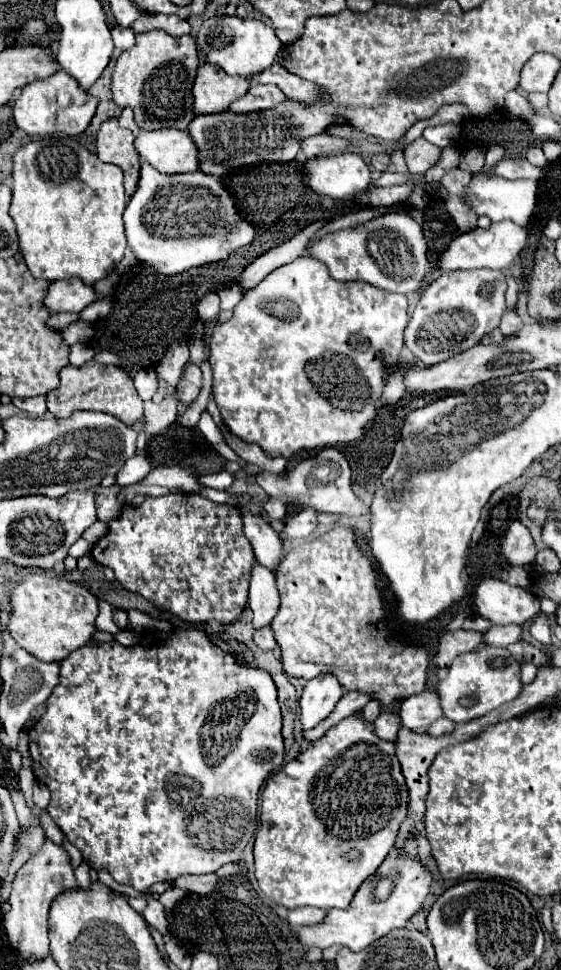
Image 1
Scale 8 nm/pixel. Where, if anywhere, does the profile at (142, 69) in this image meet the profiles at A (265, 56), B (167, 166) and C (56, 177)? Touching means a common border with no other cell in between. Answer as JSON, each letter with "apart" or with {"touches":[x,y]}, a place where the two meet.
{"A":{"touches":[197,51]},"B":{"touches":[165,128]},"C":"apart"}

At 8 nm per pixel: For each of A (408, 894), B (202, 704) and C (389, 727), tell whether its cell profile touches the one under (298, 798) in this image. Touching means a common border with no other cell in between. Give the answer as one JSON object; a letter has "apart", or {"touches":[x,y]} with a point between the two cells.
{"A":{"touches":[364,881]},"B":{"touches":[273,773]},"C":{"touches":[380,737]}}

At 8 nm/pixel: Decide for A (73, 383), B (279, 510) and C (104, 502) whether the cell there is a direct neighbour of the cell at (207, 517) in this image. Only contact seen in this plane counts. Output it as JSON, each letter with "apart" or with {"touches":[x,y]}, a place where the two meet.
{"A":"apart","B":"apart","C":{"touches":[117,516]}}

